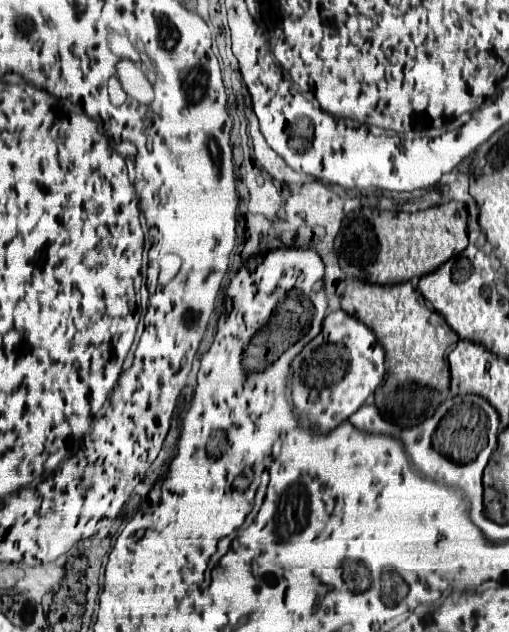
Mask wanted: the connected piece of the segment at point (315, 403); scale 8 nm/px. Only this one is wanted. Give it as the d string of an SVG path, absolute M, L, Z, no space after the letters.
M344 310L330 312L324 318L320 334L310 340L292 362L288 388L294 412L318 432L330 432L340 422L348 420L348 416L354 414L370 394L374 394L384 372L384 350L374 332Z

